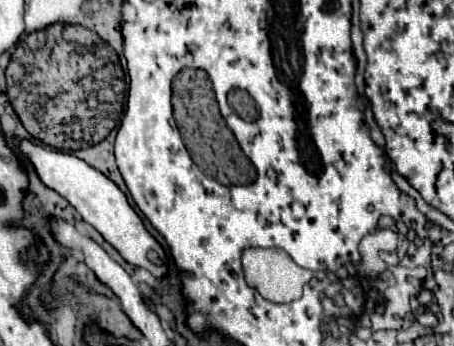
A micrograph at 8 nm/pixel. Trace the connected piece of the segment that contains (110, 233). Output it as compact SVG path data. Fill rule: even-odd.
M26 139L18 141L18 147L24 155L30 157L30 161L32 161L34 169L38 171L42 183L46 187L58 191L64 199L68 199L70 205L78 211L78 215L86 223L90 223L128 263L132 263L136 267L144 267L156 277L166 275L166 265L156 265L150 261L150 253L156 253L162 261L166 261L164 249L146 231L142 219L130 207L126 195L118 189L118 185L114 181L110 181L106 175L102 175L100 171L90 167L86 161L82 161L70 153L62 153L62 151L56 151L50 147L40 147L40 145L34 145Z

